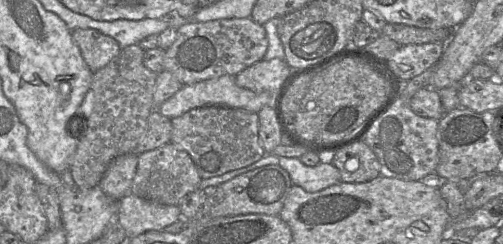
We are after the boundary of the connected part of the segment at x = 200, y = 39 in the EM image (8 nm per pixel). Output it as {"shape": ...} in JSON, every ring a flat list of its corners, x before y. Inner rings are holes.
{"shape":[[251,17,226,18,207,22,190,21,177,29,175,42,166,50,163,70,171,72,183,85,217,78,235,76,263,60,268,38,263,25]]}

